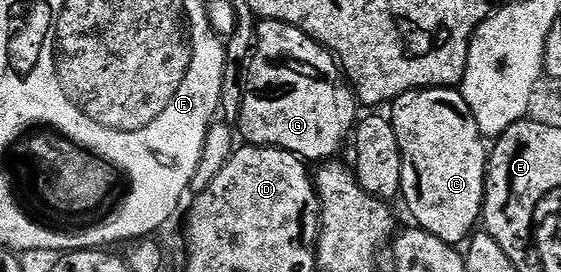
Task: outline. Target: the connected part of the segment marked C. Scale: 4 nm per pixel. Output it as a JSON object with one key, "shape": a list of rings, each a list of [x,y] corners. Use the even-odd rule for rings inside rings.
{"shape":[[[425,87],[414,91],[407,91],[390,104],[389,118],[393,129],[397,133],[397,145],[401,145],[401,199],[402,202],[407,202],[408,213],[419,222],[416,224],[422,230],[433,233],[433,237],[437,237],[441,241],[452,245],[466,244],[476,230],[477,224],[475,222],[480,222],[483,214],[483,192],[487,189],[489,147],[483,138],[481,129],[477,129],[477,121],[473,121],[473,113],[469,109],[469,105],[465,105],[465,97],[462,90],[450,87]]]}

